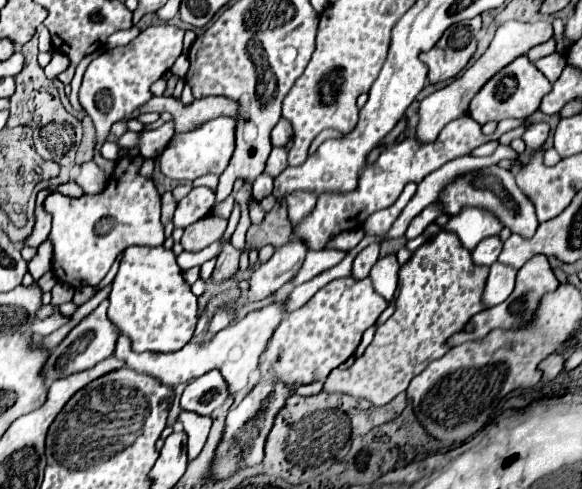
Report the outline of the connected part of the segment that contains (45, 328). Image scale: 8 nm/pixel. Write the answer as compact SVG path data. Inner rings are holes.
M56 311L44 320L34 320L34 324L31 326L31 331L40 335L41 337L47 336L48 334L68 323L70 319L71 316L64 316L59 311Z

